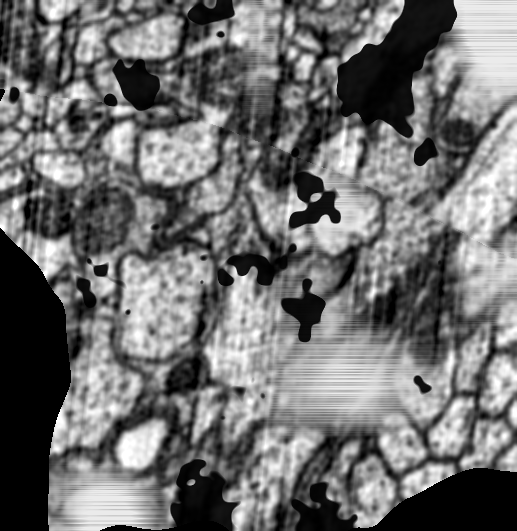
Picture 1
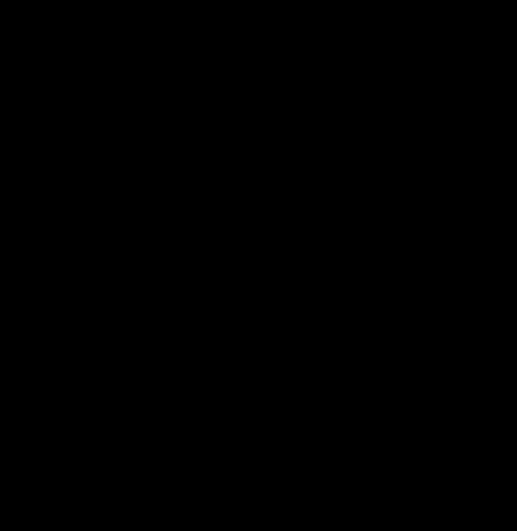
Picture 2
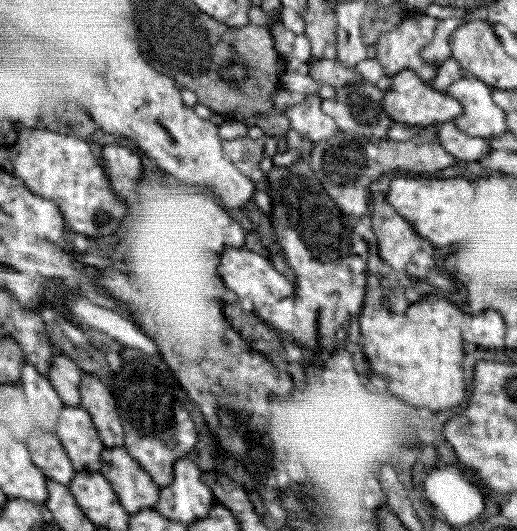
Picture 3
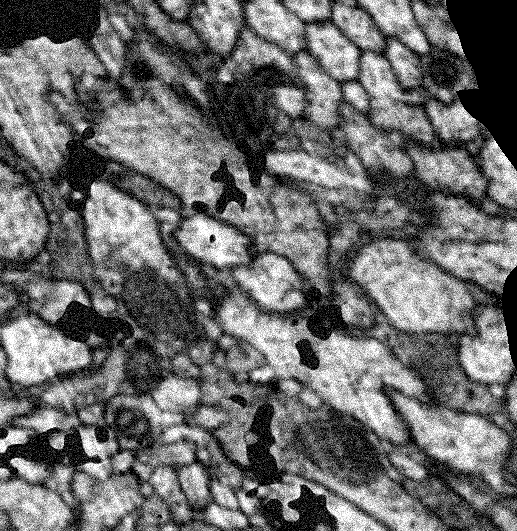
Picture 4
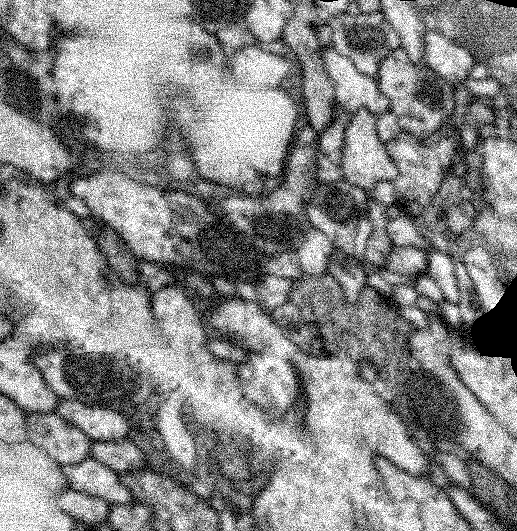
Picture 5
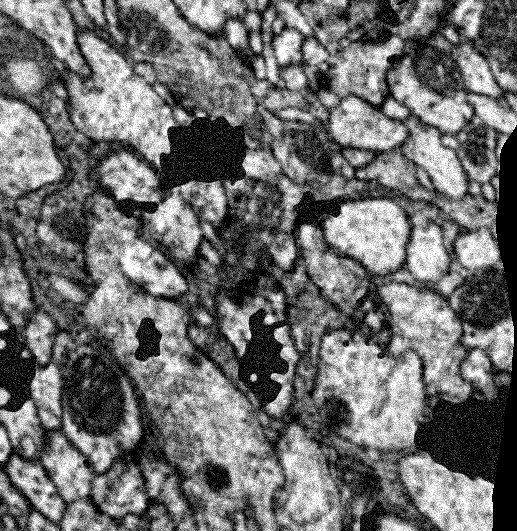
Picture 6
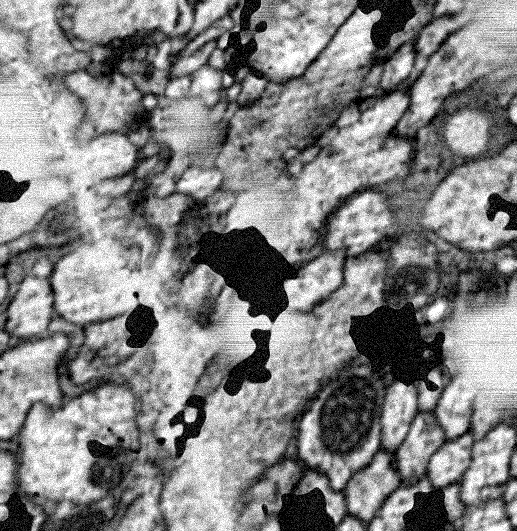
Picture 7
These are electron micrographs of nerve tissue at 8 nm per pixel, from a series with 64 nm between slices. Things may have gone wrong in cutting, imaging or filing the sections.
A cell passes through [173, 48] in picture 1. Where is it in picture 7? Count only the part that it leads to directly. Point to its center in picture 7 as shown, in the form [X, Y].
[108, 156]

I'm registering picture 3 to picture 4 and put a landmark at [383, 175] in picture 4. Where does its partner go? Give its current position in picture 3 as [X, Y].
[24, 290]

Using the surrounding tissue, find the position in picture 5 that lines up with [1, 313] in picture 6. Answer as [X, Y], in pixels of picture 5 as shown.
[140, 498]

